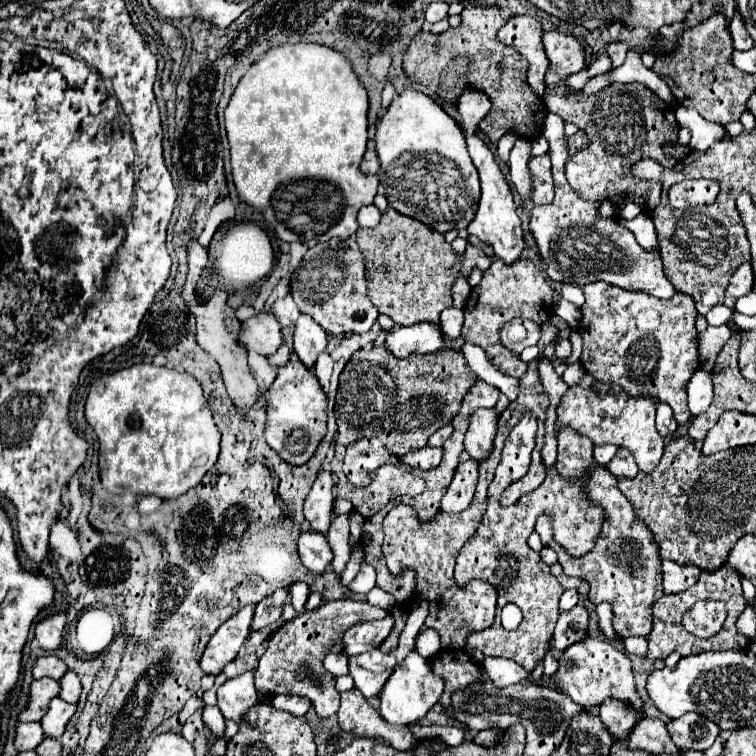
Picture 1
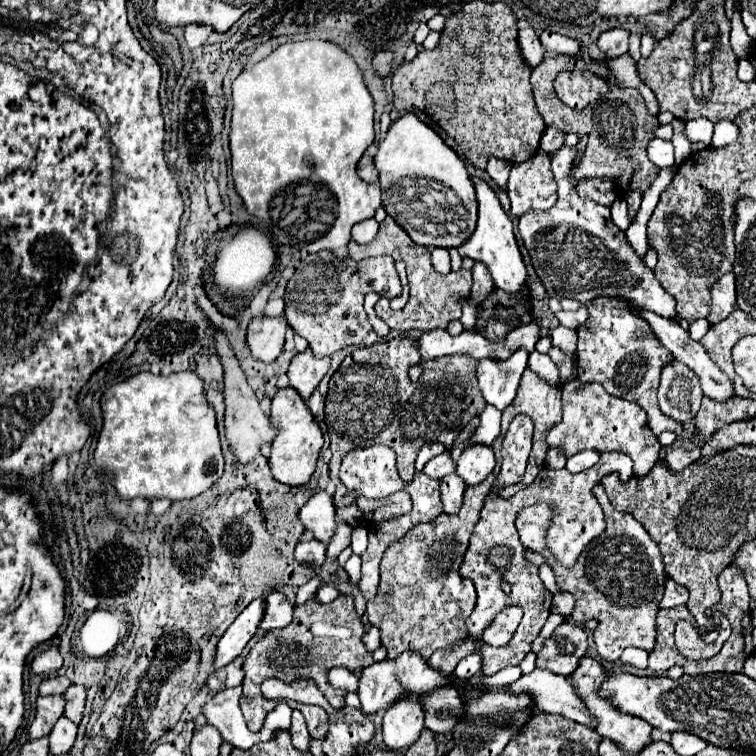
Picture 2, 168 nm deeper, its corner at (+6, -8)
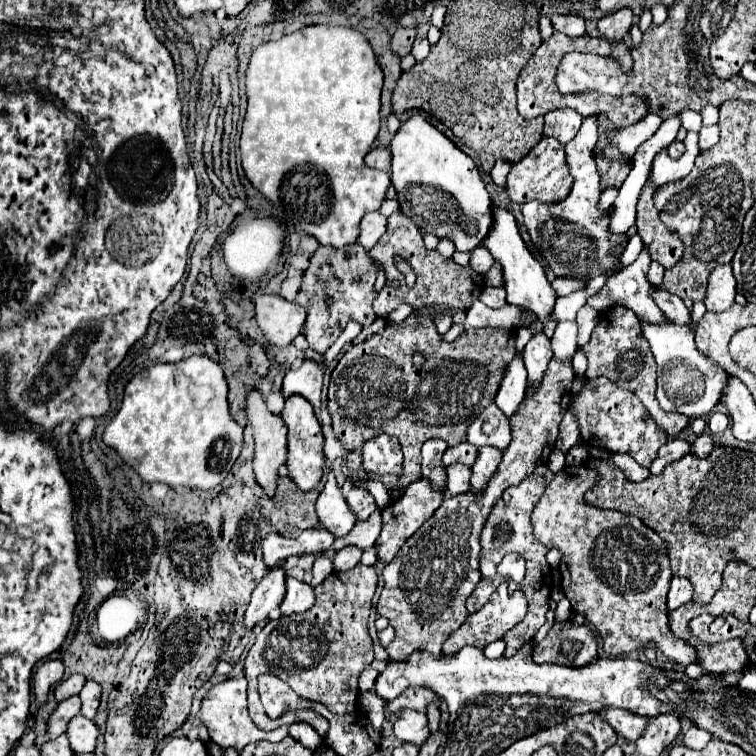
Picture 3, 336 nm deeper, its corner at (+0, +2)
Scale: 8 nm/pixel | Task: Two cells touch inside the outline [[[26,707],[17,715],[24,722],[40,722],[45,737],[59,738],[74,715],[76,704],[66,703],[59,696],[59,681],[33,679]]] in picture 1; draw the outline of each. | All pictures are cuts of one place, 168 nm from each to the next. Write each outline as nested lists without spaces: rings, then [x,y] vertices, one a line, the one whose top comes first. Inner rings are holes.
[[[51,678],[33,679],[29,688],[28,703],[17,718],[24,722],[40,722],[40,719],[46,714],[50,700],[59,696],[59,681]]]
[[[60,696],[50,700],[46,714],[40,719],[40,726],[45,737],[59,738],[63,735],[66,724],[74,715],[76,704],[66,703]]]

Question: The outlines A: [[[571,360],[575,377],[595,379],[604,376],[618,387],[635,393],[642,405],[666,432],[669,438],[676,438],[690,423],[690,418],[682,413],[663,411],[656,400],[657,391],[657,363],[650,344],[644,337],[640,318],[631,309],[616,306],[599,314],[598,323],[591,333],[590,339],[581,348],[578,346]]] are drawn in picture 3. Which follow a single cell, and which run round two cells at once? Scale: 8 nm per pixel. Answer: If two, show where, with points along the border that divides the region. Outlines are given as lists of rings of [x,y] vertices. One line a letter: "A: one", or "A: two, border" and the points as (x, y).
A: two, border (581, 348), (587, 361), (585, 377)

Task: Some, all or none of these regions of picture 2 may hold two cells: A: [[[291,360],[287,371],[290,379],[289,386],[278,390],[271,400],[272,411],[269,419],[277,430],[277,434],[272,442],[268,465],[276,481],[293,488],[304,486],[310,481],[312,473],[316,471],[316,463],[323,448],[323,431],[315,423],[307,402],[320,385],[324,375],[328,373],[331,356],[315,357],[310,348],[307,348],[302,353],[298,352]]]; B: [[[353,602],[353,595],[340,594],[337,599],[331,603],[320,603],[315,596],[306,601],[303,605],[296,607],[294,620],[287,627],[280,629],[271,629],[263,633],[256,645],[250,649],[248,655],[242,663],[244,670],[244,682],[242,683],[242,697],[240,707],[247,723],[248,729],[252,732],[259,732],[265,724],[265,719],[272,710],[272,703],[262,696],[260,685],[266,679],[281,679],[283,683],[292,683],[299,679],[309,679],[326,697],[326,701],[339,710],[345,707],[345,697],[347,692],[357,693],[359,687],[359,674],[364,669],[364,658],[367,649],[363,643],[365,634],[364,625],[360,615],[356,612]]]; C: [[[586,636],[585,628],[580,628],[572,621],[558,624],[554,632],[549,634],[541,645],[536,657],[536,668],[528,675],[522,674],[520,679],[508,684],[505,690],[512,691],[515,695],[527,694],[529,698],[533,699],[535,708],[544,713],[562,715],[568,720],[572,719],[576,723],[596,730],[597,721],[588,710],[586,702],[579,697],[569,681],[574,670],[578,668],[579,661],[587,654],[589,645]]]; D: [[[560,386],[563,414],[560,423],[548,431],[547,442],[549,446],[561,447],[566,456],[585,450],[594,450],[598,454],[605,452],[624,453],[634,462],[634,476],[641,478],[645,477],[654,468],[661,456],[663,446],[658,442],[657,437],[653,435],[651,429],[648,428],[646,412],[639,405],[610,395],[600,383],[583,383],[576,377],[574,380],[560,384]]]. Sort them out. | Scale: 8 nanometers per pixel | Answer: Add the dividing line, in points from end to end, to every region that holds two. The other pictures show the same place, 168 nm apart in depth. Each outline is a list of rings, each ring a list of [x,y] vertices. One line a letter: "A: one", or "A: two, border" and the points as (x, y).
A: two, border (288, 386), (291, 386), (306, 402)
B: two, border (358, 674), (342, 667), (333, 667), (328, 672), (328, 681), (347, 691)
C: two, border (536, 668), (545, 668), (555, 674), (562, 674), (568, 678)
D: one

